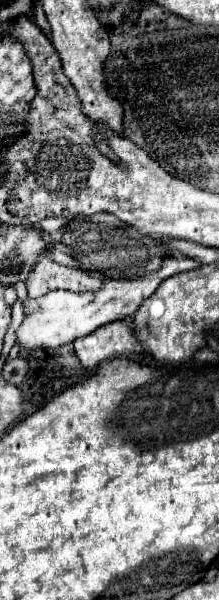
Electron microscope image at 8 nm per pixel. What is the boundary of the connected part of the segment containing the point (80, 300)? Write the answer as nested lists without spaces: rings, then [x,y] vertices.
[[[165,256],[165,264],[153,276],[141,276],[141,278],[119,278],[119,280],[105,280],[103,288],[97,292],[67,292],[67,290],[55,290],[41,298],[29,298],[25,304],[25,320],[17,328],[17,342],[23,348],[57,348],[67,342],[73,342],[77,338],[83,338],[97,330],[103,324],[123,320],[137,312],[137,308],[143,304],[145,298],[149,298],[157,286],[179,272],[195,270],[201,264],[191,258],[179,258],[179,256]]]

